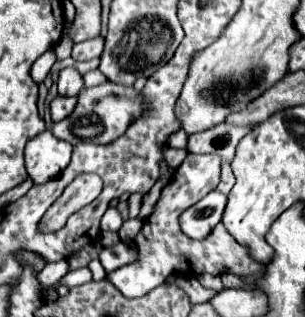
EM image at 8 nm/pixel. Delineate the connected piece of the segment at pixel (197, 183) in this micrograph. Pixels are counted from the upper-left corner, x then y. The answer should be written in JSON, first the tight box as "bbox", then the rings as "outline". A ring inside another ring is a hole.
{"bbox":[106,153,262,299],"outline":[[[188,153],[188,157],[182,161],[182,165],[174,171],[168,187],[162,191],[162,199],[156,205],[154,213],[144,221],[142,231],[136,237],[136,245],[140,249],[140,261],[134,265],[120,267],[106,275],[106,279],[128,299],[144,297],[152,289],[156,289],[160,283],[164,283],[172,273],[182,275],[200,275],[200,273],[232,273],[232,275],[254,275],[262,267],[246,255],[246,247],[238,245],[236,239],[226,231],[226,227],[214,229],[210,237],[204,241],[192,241],[188,239],[178,223],[178,217],[186,211],[186,207],[194,205],[210,191],[216,189],[220,182],[222,159],[218,155],[196,155]]]}

